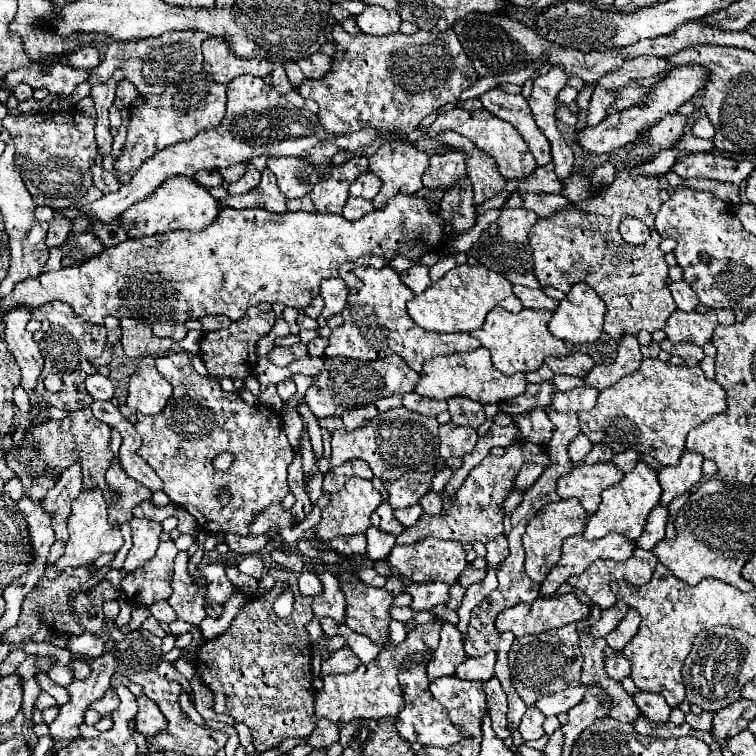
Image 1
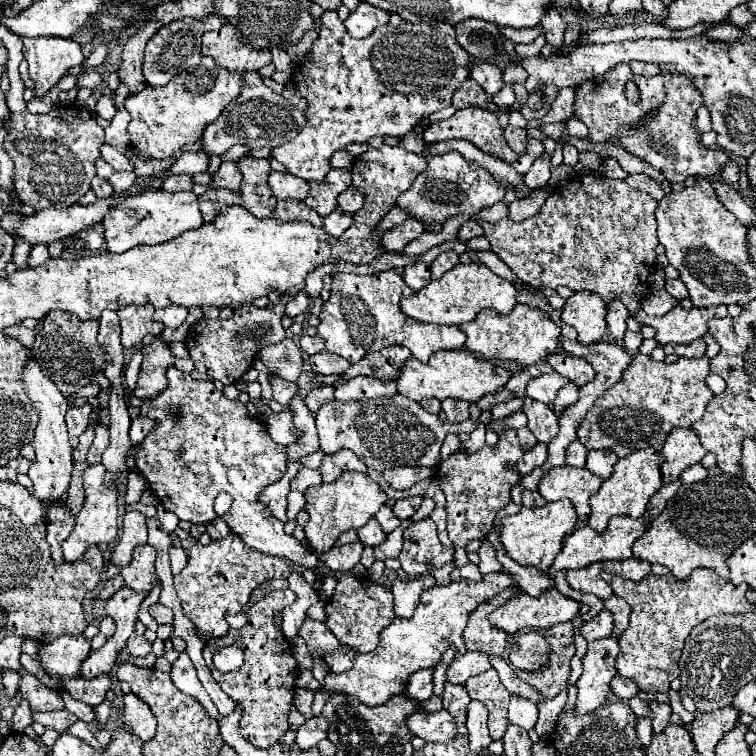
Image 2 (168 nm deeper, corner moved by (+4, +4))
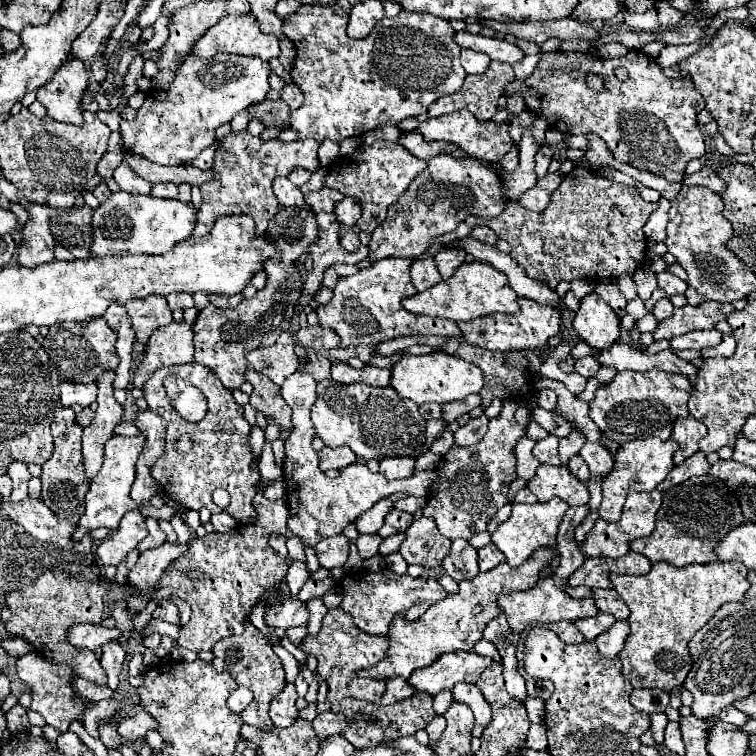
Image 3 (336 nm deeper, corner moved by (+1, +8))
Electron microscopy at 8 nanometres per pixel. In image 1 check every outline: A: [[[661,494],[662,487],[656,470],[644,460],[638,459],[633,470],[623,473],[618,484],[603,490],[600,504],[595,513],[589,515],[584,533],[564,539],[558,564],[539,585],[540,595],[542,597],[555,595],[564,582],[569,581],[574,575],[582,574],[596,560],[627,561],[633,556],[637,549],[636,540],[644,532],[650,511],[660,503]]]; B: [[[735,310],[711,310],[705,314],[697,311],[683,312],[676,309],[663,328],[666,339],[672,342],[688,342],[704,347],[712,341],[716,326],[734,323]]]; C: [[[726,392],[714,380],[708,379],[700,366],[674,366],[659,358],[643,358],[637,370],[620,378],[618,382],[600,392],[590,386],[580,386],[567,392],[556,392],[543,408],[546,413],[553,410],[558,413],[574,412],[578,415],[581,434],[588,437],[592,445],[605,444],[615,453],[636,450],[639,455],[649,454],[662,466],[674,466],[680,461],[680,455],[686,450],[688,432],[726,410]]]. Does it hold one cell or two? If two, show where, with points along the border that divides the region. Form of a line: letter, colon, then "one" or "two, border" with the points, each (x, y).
A: two, border (583, 534), (586, 539), (590, 540), (597, 539), (610, 531), (616, 531), (635, 541)
B: one
C: two, border (600, 392), (590, 409), (577, 413)

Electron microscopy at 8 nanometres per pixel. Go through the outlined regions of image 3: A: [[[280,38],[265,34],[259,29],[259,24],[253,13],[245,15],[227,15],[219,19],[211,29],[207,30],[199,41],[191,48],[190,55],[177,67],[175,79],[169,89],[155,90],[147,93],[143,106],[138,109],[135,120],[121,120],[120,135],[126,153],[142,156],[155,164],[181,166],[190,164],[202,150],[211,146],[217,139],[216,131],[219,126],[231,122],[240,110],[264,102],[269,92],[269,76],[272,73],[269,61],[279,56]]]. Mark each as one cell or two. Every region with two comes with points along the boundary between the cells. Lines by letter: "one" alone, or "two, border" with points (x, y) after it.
A: two, border (190, 54), (207, 58), (220, 52), (228, 52), (257, 56), (267, 61)

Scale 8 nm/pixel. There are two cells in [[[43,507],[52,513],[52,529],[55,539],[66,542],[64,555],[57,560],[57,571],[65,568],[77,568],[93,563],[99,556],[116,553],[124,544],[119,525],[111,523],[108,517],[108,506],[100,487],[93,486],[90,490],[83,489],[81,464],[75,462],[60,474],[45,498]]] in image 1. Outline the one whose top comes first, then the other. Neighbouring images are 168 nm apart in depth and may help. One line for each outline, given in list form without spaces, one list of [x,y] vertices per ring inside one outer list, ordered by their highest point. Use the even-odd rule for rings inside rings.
[[[75,462],[60,474],[45,498],[42,499],[43,507],[52,513],[52,529],[55,539],[67,542],[69,538],[68,519],[72,512],[72,501],[78,497],[83,489],[81,464]]]
[[[93,486],[90,490],[82,489],[78,497],[72,501],[72,512],[68,519],[69,538],[66,542],[64,555],[57,560],[57,571],[65,568],[77,568],[93,563],[99,556],[116,553],[124,544],[119,525],[111,523],[108,517],[108,506],[100,487]]]

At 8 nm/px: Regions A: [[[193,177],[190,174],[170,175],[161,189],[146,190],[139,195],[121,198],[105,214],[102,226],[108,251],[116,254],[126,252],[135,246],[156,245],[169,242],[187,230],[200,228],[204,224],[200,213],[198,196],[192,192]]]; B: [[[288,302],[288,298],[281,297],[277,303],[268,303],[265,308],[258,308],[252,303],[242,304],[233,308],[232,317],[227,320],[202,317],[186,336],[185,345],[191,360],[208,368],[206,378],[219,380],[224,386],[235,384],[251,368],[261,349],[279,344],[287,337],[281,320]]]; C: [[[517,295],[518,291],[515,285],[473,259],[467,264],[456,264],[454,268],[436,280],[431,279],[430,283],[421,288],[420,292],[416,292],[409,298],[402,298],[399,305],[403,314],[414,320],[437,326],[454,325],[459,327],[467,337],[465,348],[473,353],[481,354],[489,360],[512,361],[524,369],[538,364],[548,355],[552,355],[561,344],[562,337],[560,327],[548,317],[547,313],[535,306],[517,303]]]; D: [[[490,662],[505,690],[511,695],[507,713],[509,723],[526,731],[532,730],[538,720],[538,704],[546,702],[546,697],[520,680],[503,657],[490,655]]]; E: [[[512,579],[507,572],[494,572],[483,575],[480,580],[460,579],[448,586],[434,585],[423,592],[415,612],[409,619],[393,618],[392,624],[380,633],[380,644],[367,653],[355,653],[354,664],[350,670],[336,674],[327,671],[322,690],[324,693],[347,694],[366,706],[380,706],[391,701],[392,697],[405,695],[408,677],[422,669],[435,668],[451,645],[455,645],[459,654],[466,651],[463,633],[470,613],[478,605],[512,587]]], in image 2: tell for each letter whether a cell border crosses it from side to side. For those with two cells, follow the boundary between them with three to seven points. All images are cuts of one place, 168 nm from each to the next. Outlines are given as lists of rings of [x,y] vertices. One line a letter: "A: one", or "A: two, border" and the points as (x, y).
A: two, border (160, 189), (169, 192), (190, 191)
B: one
C: two, border (517, 303), (506, 314), (488, 308), (481, 310), (471, 320), (458, 326)
D: two, border (511, 695), (525, 697), (537, 705)
E: one

